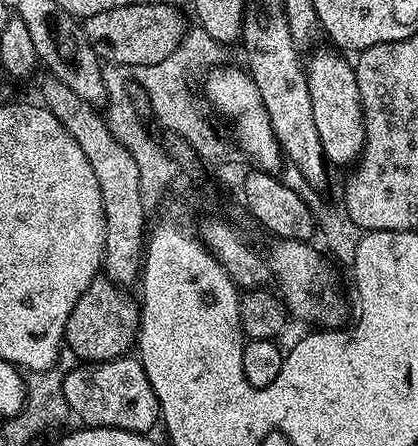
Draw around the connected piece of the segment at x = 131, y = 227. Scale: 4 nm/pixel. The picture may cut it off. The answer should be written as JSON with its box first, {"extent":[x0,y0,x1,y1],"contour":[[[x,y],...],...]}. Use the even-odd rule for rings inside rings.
{"extent":[39,73,149,289],"contour":[[[50,73],[44,74],[39,83],[39,95],[42,106],[47,108],[61,125],[65,125],[69,137],[81,145],[93,173],[97,176],[97,185],[101,185],[101,205],[105,205],[105,253],[103,254],[102,274],[112,279],[118,287],[131,289],[140,282],[145,254],[145,240],[149,235],[149,213],[141,205],[141,173],[137,173],[137,161],[133,161],[129,149],[121,145],[109,129],[104,112],[96,104],[77,97],[69,85],[65,85]]]}

